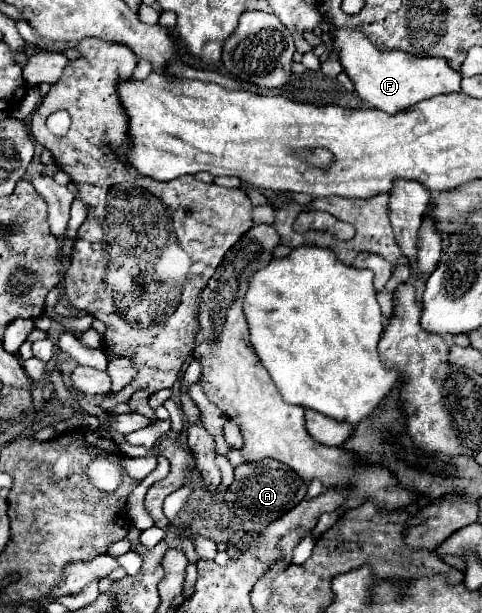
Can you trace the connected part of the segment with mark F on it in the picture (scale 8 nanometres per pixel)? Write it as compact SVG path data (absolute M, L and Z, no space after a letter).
M324 17L330 25L332 37L332 55L340 59L344 73L354 83L356 93L364 103L386 113L398 113L410 105L416 105L424 99L460 91L460 73L454 73L444 59L438 57L414 57L398 49L378 49L362 29L334 27L330 17Z

